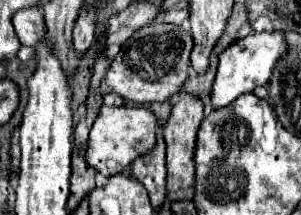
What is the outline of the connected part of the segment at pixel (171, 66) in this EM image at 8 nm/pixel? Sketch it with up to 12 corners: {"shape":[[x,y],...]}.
{"shape":[[176,24],[140,28],[106,70],[108,90],[164,102],[188,78],[192,38]]}

